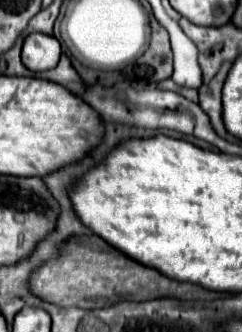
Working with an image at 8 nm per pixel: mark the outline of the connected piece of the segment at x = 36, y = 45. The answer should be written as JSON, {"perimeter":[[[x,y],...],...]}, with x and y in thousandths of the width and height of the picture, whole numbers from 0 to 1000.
{"perimeter":[[[132,99],[107,111],[91,142],[91,190],[140,220],[198,214],[240,196],[248,160],[240,117],[182,99]]]}

